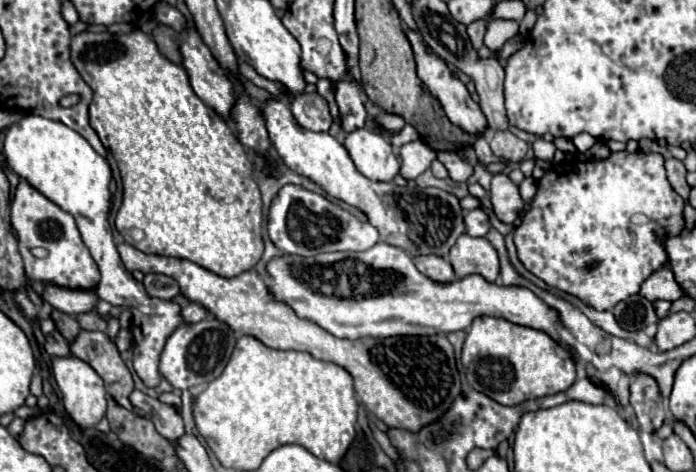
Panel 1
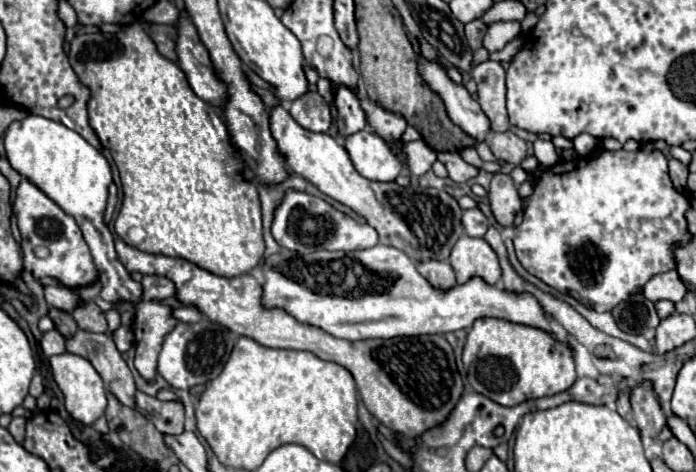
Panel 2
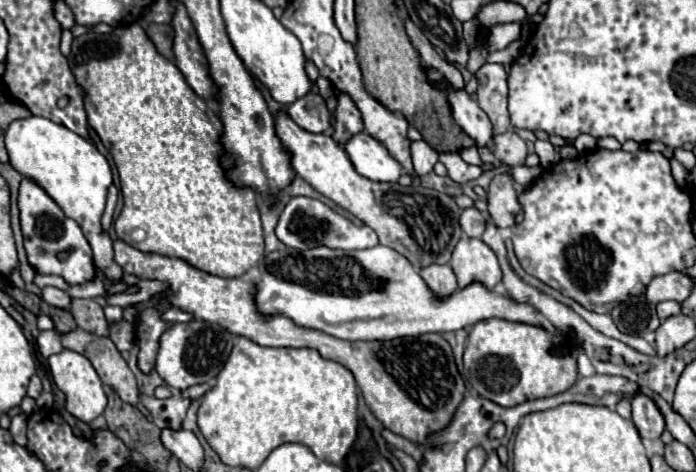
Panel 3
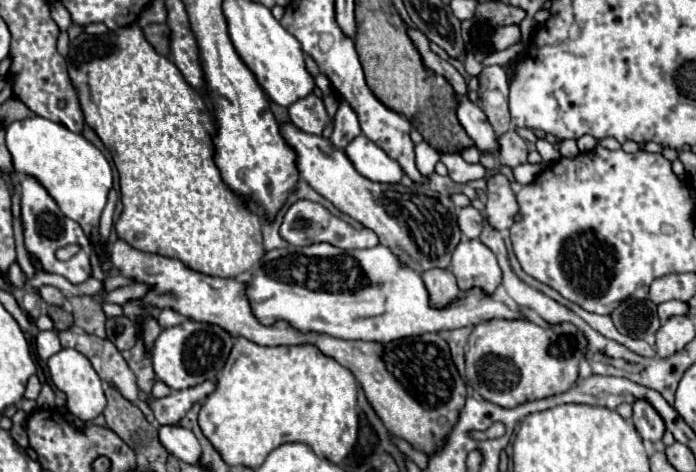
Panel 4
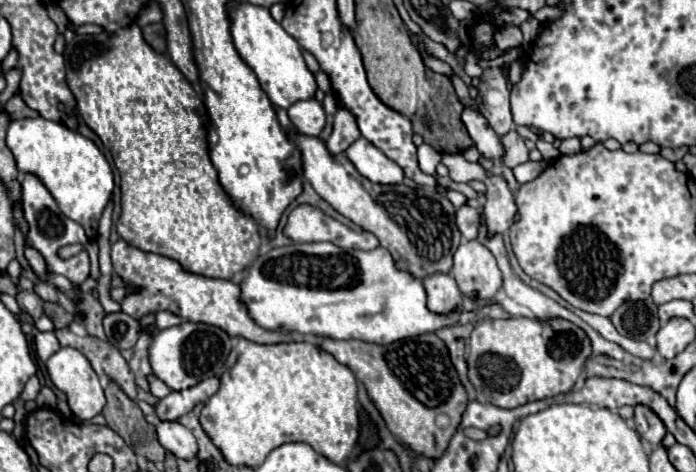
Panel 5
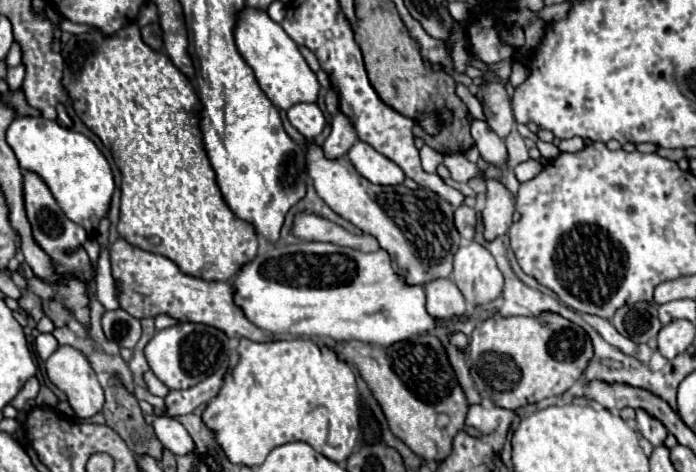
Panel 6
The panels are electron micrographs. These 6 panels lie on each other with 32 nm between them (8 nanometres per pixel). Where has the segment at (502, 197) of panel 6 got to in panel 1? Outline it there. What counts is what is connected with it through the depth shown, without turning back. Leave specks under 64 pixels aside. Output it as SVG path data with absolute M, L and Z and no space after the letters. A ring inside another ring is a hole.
M494 174L490 188L490 202L494 214L504 224L512 224L518 218L518 214L524 210L524 202L518 194L518 186L506 174Z

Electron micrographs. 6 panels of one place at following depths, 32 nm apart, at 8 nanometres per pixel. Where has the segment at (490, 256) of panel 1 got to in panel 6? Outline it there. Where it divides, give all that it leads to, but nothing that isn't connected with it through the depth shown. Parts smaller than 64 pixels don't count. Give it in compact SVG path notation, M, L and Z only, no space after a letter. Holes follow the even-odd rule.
M470 242L456 252L452 280L472 306L496 300L504 288L504 278L494 256L476 242Z

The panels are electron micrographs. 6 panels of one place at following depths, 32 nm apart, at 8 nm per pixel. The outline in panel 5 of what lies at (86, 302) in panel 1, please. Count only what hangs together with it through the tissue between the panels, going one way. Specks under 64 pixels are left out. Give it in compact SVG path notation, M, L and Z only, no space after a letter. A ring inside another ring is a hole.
M40 280L34 282L34 292L36 292L42 300L50 300L50 302L56 302L56 300L58 300L58 294L60 294L52 284L46 284L46 282L40 282Z

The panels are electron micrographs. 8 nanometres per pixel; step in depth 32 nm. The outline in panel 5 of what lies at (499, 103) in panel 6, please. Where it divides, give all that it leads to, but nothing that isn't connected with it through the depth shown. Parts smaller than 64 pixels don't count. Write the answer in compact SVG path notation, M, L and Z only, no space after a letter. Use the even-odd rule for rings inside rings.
M488 68L484 70L478 86L478 104L482 116L488 120L490 128L498 136L506 136L512 126L512 112L510 112L510 92L506 88L508 80L502 76L500 68Z

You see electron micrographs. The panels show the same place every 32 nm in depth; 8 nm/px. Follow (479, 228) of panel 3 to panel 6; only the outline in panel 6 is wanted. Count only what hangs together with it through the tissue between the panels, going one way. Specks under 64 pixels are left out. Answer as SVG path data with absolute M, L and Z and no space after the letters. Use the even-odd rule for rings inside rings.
M464 204L460 208L456 208L454 224L456 224L456 230L460 232L462 238L472 240L474 238L474 226L476 226L476 212L474 212L474 208L468 208Z

